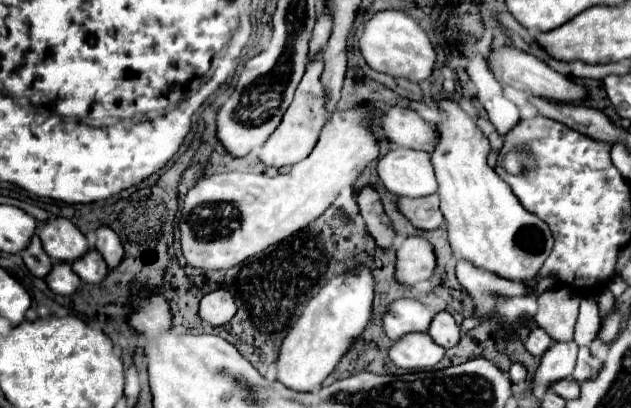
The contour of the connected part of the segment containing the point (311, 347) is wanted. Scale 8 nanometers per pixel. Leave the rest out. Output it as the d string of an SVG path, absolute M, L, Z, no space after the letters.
M368 268L332 278L304 308L302 316L282 342L276 360L276 380L294 392L312 392L322 386L348 346L362 334L372 314L374 278Z

